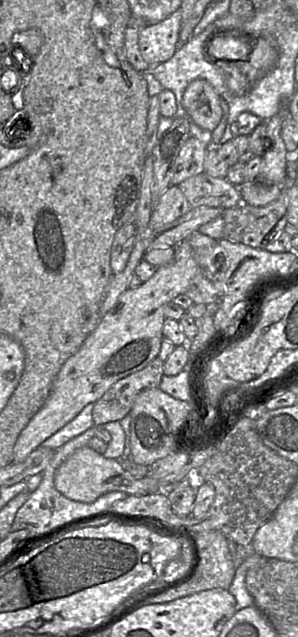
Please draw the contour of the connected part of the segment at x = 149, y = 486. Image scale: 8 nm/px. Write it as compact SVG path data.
M84 446L76 449L58 467L54 476L54 485L62 495L70 500L93 503L100 496L112 491L120 491L128 495L158 493L159 482L148 475L137 479L124 470L116 459L106 458L89 446Z

